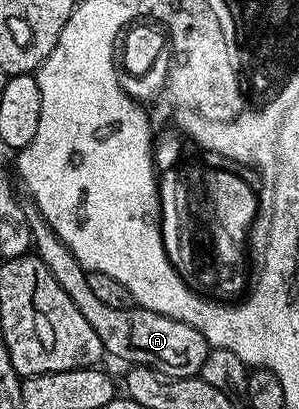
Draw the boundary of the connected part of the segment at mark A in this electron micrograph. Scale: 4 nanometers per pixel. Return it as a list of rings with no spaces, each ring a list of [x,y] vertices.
[[[36,213],[30,215],[30,238],[33,250],[44,261],[44,265],[48,265],[60,289],[64,289],[64,293],[72,297],[72,305],[80,309],[84,321],[92,325],[107,354],[120,357],[130,365],[147,369],[155,367],[156,370],[163,371],[163,376],[171,379],[188,379],[201,372],[212,348],[204,333],[200,333],[200,329],[179,319],[152,313],[137,305],[131,305],[128,309],[112,309],[112,305],[102,304],[92,293],[92,289],[88,289],[84,268],[76,261],[73,253],[57,239],[45,220]]]

